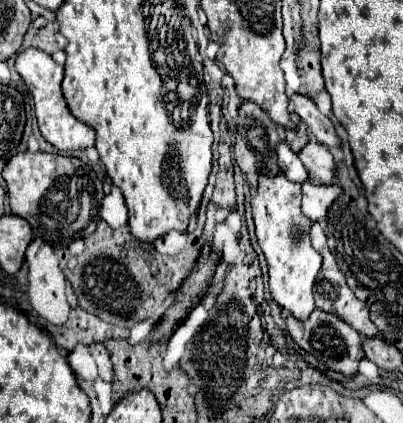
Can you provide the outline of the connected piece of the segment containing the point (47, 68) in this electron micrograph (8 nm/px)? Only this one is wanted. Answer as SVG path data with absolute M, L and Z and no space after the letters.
M26 49L18 55L16 59L16 71L22 75L24 83L28 85L32 99L34 99L34 107L36 107L36 119L38 119L38 127L42 137L54 145L58 151L76 151L76 149L88 149L94 145L94 131L92 127L84 125L82 121L76 121L76 117L70 113L60 83L64 77L64 67L58 65L48 53L40 51L40 49Z

